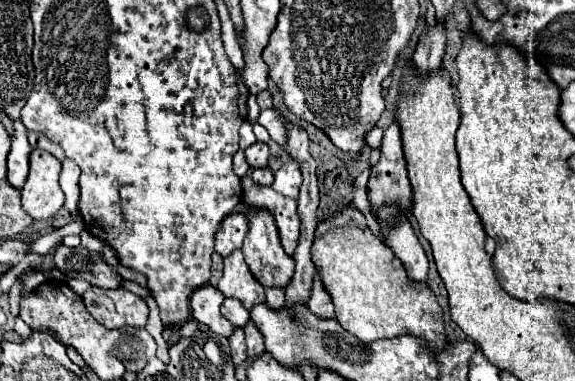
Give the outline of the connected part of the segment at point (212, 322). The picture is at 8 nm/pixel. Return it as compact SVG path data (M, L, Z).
M202 285L192 293L190 309L192 309L192 317L198 323L208 325L218 335L230 337L234 325L228 319L224 319L224 315L220 313L222 301L224 301L224 295L216 287Z

